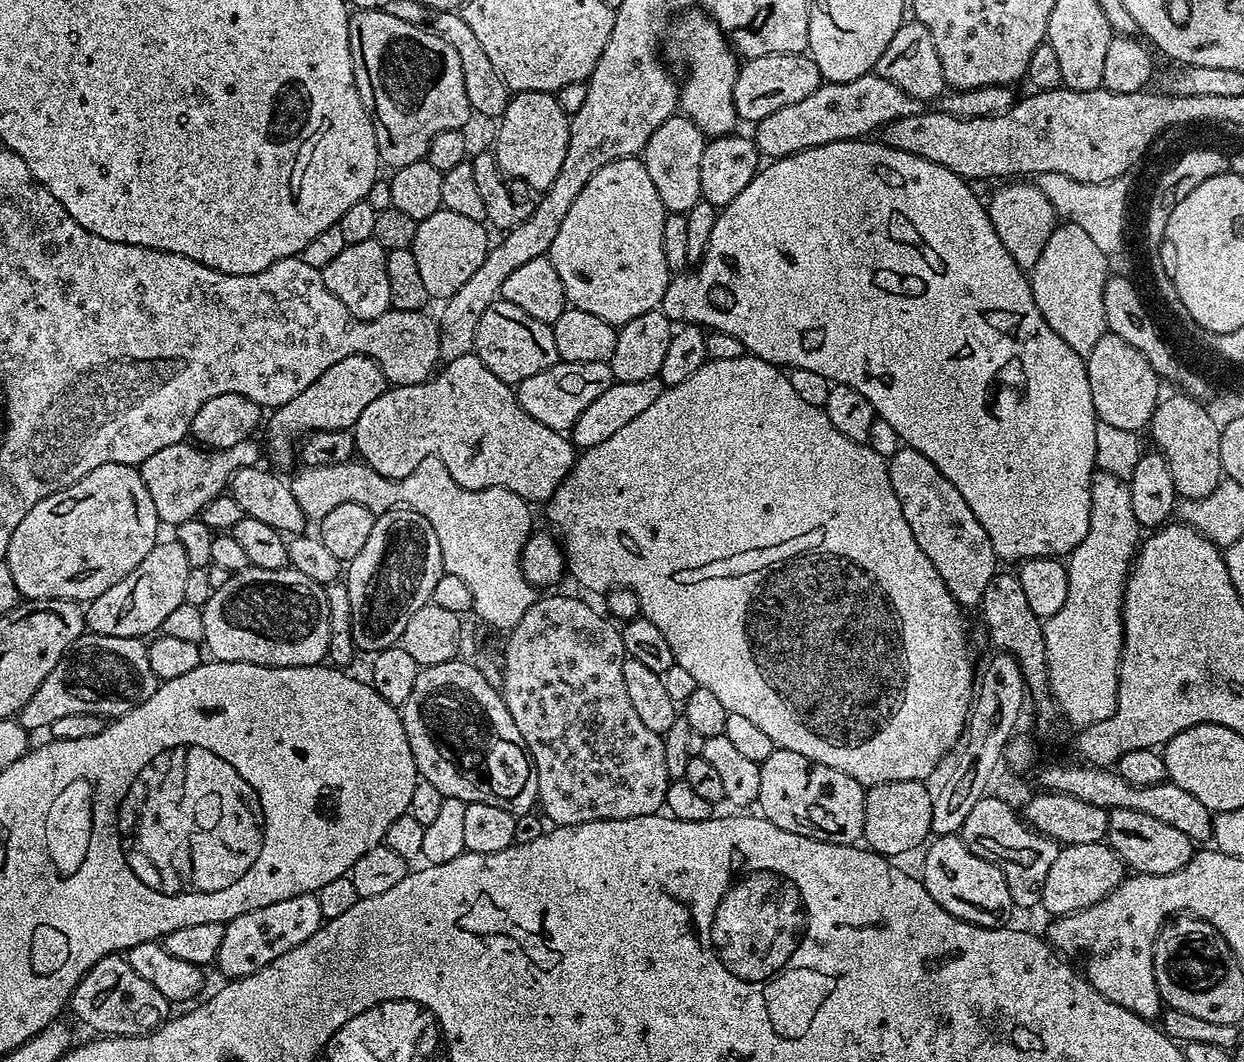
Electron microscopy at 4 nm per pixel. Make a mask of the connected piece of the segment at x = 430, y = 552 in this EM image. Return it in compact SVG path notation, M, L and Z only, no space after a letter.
M403 506L379 513L372 521L366 546L358 550L346 568L353 645L368 654L395 645L410 614L433 599L435 583L443 572L438 534L434 534L434 526L426 518Z

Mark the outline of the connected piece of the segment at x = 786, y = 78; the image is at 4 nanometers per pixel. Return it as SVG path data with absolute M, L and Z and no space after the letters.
M795 52L794 54L766 54L762 58L744 60L740 64L740 72L734 82L734 106L736 107L737 117L741 121L749 120L755 122L766 118L766 114L774 114L774 110L782 110L782 106L790 106L790 102L802 102L802 98L814 94L822 83L822 77L818 66L807 54Z

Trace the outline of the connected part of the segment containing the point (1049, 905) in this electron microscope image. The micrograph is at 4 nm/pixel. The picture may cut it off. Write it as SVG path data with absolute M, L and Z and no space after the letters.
M1107 843L1070 844L1061 847L1046 873L1046 880L1042 882L1039 907L1045 908L1052 918L1068 916L1086 906L1094 906L1094 902L1102 902L1102 898L1113 892L1125 876L1124 863Z

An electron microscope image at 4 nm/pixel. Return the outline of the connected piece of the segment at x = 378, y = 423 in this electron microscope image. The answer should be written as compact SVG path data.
M474 354L454 358L443 367L421 384L385 387L382 395L358 414L354 435L359 459L386 478L401 480L412 473L422 458L433 456L450 470L450 478L454 478L458 486L470 490L505 488L526 501L547 502L576 463L578 452L571 439L550 426L542 426L538 418L530 418L530 414L522 410L513 385L490 374Z

